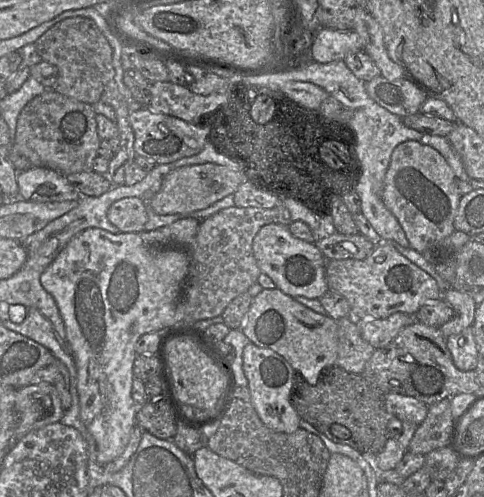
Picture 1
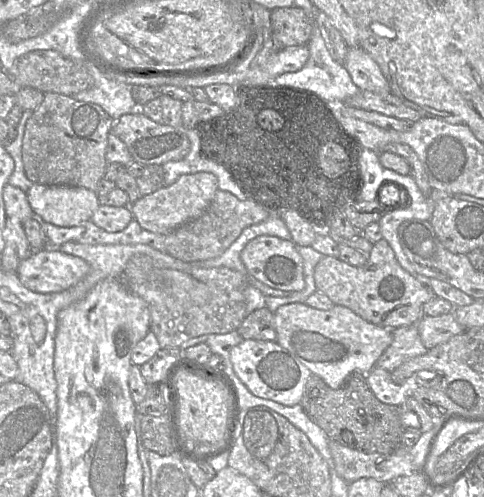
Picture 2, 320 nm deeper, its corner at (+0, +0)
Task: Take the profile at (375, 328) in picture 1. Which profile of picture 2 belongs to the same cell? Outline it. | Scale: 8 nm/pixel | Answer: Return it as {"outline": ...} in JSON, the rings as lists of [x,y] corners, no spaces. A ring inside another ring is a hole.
{"outline":[[[453,313],[440,316],[423,315],[416,323],[421,341],[429,350],[464,331]]]}

